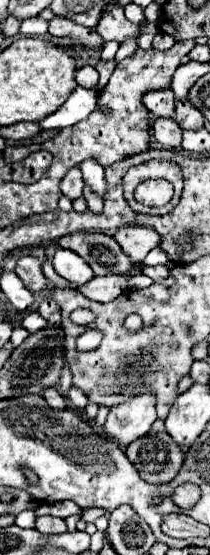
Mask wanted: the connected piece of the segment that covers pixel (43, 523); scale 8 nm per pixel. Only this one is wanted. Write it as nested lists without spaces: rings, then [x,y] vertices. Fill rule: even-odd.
[[[44,515],[44,517],[38,517],[36,519],[36,529],[42,531],[44,535],[58,535],[58,533],[64,533],[66,531],[66,523],[60,517]]]

